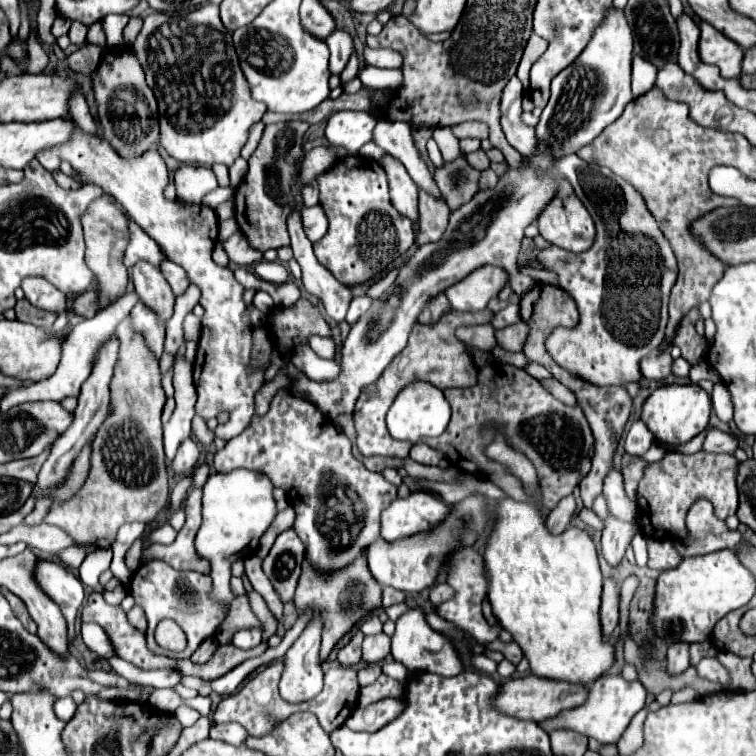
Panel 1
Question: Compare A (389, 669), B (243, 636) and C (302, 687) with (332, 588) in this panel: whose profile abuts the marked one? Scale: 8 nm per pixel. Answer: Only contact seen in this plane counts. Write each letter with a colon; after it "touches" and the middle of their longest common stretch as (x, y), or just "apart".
A: apart
B: apart
C: touches (320, 637)

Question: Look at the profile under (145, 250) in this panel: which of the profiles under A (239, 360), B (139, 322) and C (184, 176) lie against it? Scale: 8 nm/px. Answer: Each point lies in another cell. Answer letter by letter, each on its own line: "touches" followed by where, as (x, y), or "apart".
A: touches (149, 236)
B: apart
C: apart

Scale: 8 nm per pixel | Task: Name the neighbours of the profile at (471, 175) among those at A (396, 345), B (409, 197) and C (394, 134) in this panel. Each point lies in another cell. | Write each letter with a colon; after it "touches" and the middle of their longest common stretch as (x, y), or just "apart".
A: touches (465, 202)
B: apart
C: touches (437, 187)

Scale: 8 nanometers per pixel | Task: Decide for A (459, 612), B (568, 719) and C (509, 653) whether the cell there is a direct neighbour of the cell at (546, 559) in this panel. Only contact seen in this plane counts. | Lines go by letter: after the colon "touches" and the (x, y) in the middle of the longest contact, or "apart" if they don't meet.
A: touches (491, 607)
B: touches (598, 677)
C: touches (518, 646)

